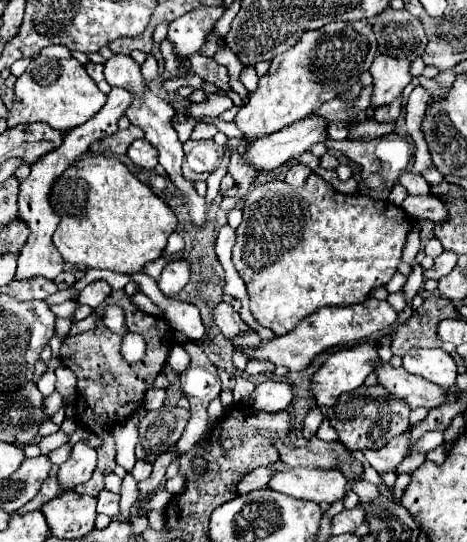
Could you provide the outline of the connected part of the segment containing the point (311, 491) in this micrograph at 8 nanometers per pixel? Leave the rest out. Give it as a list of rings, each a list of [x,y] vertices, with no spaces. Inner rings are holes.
[[[281,468],[271,478],[269,488],[287,496],[311,502],[337,502],[345,498],[347,478],[337,470],[321,468]]]

